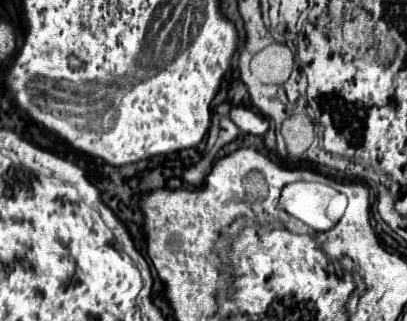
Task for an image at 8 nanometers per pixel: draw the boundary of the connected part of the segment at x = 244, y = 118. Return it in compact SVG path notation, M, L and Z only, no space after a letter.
M233 106L231 108L231 120L247 134L257 134L257 136L263 136L269 128L269 122L267 118L259 116L257 112L251 112L249 108L243 108L243 106Z

